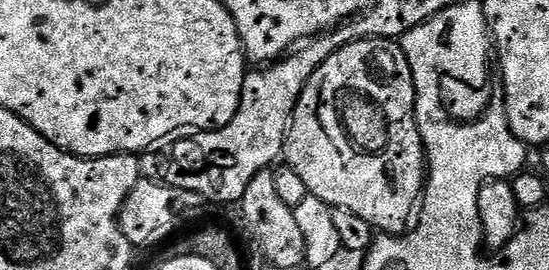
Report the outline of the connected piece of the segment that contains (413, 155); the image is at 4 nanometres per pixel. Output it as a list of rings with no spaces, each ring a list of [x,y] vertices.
[[[370,37],[367,41],[354,41],[343,49],[336,50],[319,69],[308,79],[304,91],[300,95],[298,105],[294,108],[294,119],[290,123],[290,131],[286,134],[286,148],[284,150],[285,164],[300,180],[304,182],[307,194],[316,199],[324,199],[331,209],[347,209],[360,215],[367,223],[382,235],[402,235],[411,228],[416,214],[420,209],[420,202],[428,180],[428,154],[426,146],[422,144],[422,136],[418,130],[416,111],[416,87],[414,86],[414,72],[404,55],[401,44],[388,37]]]

